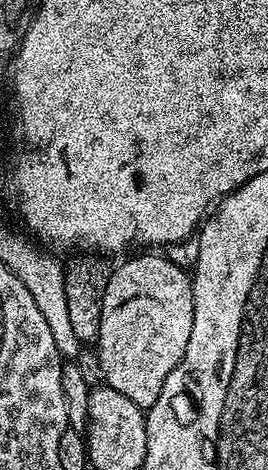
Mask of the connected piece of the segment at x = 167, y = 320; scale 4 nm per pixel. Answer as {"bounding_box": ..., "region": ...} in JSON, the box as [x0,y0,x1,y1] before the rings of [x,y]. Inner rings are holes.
{"bounding_box":[94,256,194,409],"region":[[[132,256],[129,260],[124,260],[120,265],[112,268],[112,277],[106,286],[106,298],[102,298],[102,318],[98,326],[98,334],[94,341],[94,353],[100,360],[103,383],[109,388],[118,390],[118,394],[126,394],[130,402],[134,402],[142,409],[149,409],[158,402],[158,394],[162,394],[162,386],[166,386],[166,378],[182,362],[186,354],[186,342],[190,342],[190,330],[194,326],[194,298],[192,297],[192,277],[186,271],[183,272],[172,260],[167,260],[164,256]]]}

